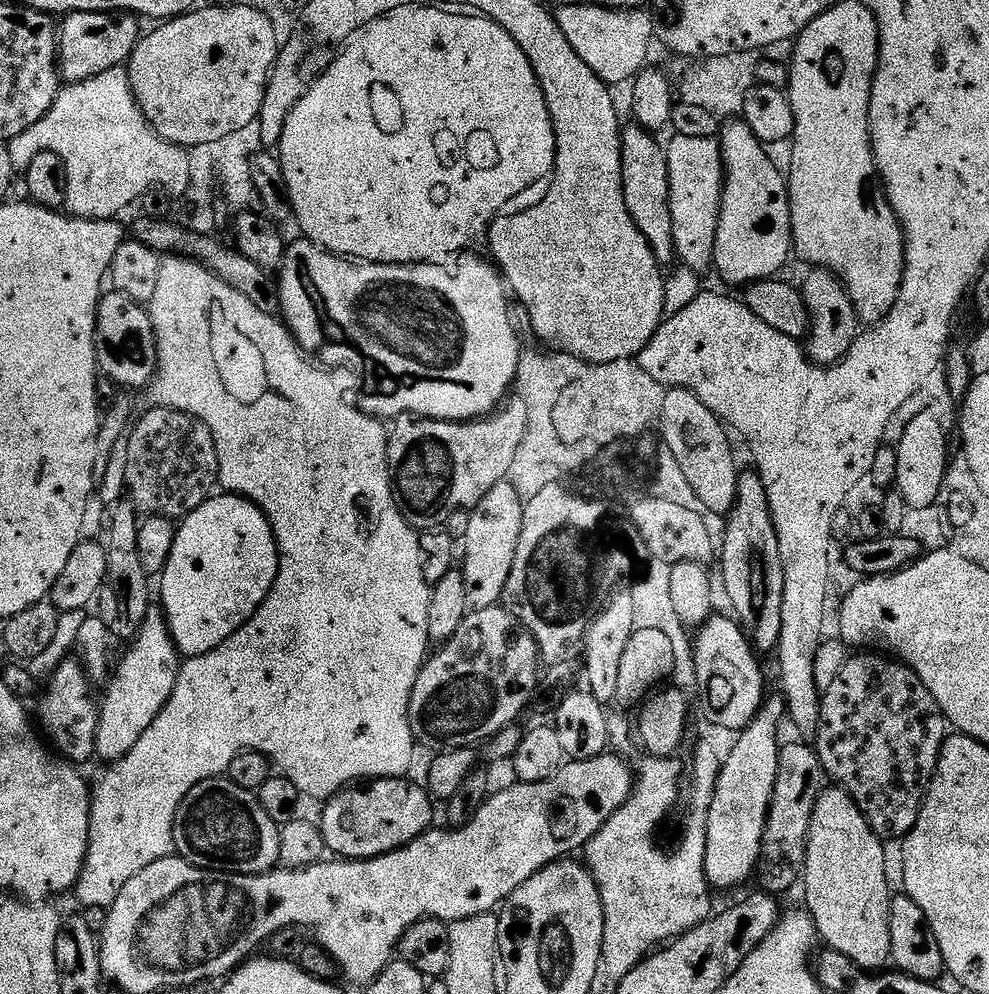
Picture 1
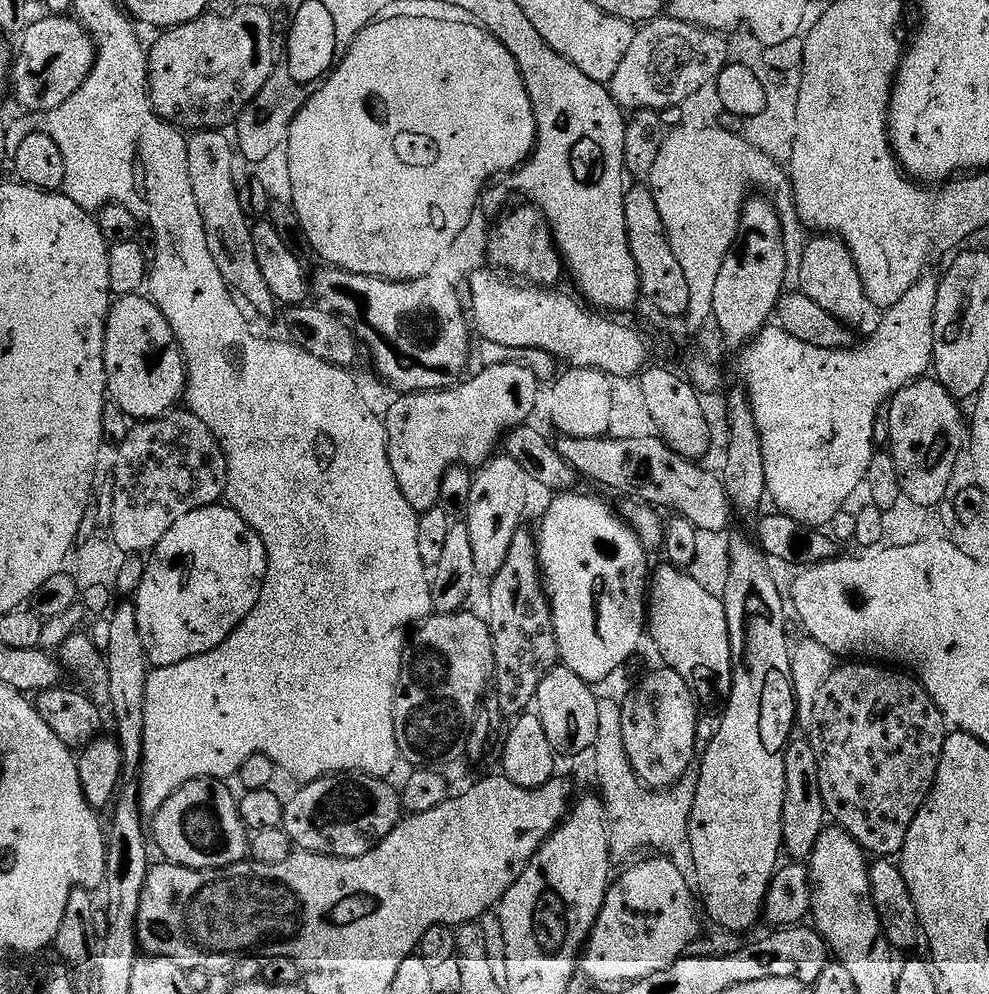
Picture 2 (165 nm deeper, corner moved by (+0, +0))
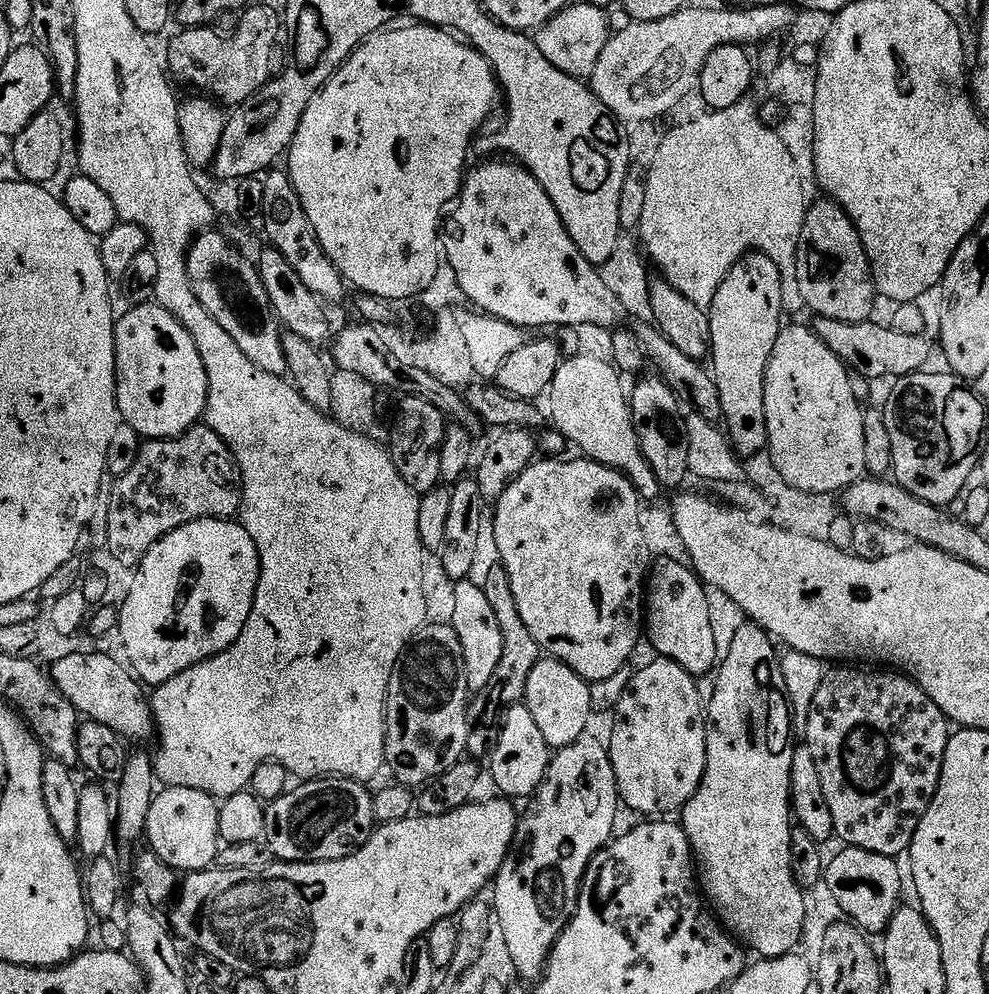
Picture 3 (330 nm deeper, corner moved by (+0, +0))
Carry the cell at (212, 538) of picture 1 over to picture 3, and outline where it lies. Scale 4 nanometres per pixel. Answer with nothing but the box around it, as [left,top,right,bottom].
[118,519,260,686]

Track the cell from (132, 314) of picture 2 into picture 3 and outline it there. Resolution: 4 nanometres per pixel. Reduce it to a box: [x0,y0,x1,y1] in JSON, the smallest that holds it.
[116,302,208,441]

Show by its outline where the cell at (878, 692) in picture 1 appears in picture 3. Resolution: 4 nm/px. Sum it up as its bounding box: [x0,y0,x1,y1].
[803,668,950,857]

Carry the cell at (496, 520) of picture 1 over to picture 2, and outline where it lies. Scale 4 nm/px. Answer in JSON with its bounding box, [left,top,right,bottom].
[466,454,530,578]

